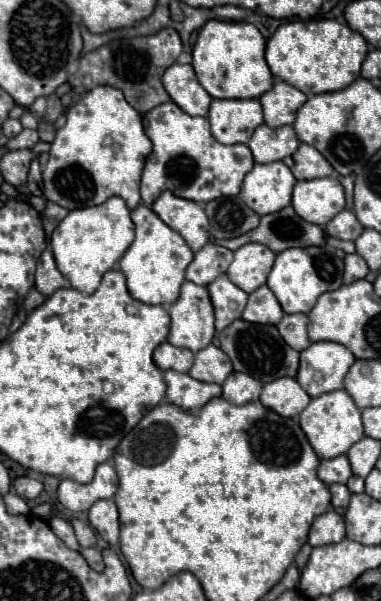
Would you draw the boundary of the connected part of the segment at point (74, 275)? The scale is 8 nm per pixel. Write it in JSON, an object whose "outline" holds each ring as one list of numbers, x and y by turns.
{"outline":[[110,197,102,205,70,211,52,233,50,249,60,273,70,281,70,285,82,293,94,293,102,281,102,275,120,261,132,241,134,223,130,219,130,209,122,197]]}

